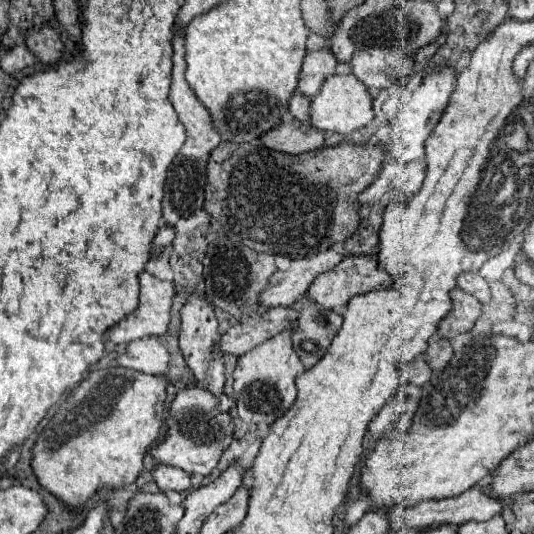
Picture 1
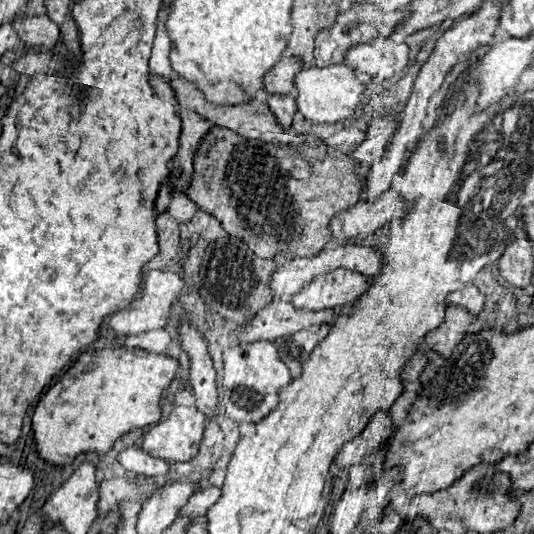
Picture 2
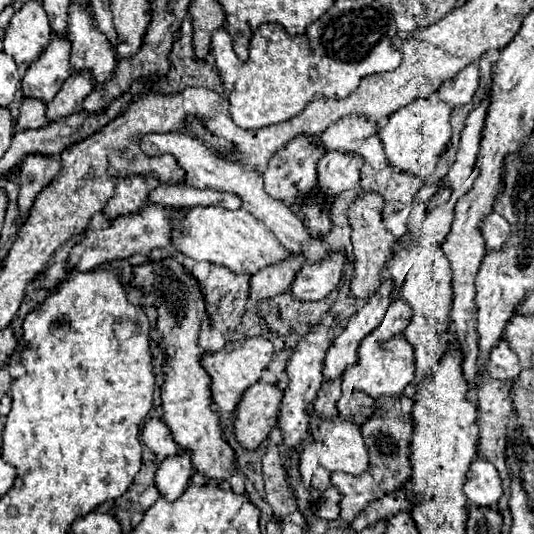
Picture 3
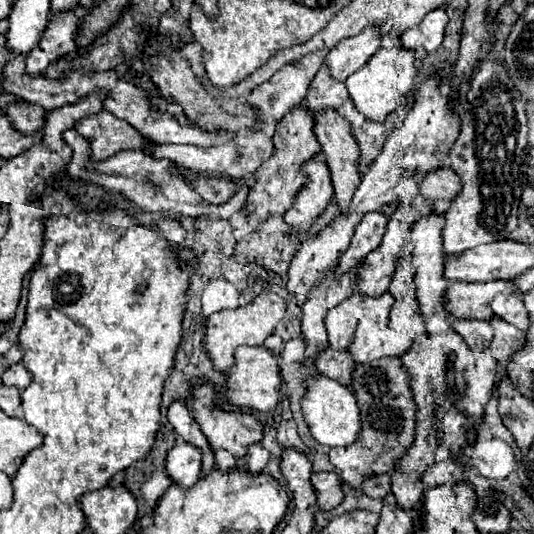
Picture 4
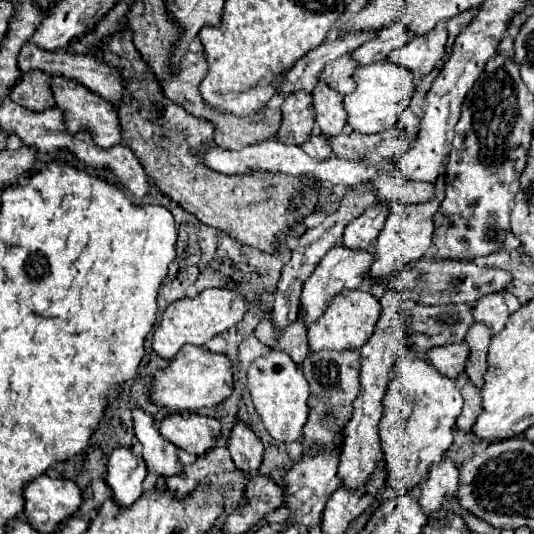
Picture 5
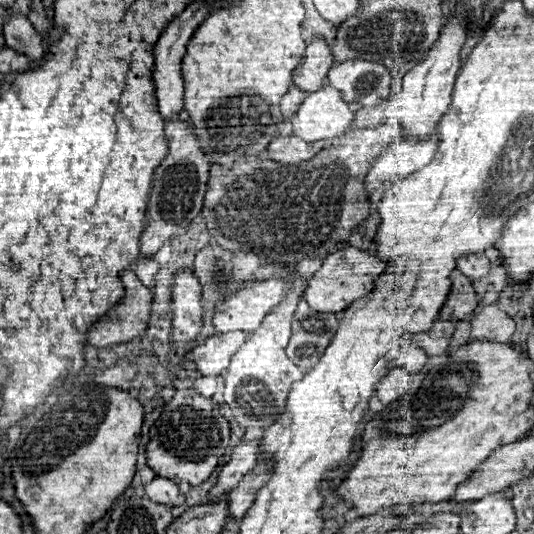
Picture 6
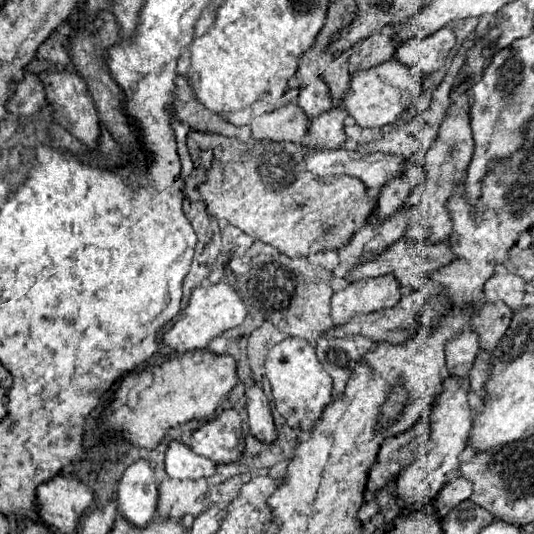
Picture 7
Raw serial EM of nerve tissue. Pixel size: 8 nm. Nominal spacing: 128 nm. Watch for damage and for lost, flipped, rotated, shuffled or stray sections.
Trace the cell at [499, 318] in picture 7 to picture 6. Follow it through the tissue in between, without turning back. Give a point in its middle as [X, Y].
[462, 304]

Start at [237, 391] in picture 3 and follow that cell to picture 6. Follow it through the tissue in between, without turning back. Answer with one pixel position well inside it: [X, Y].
[131, 320]

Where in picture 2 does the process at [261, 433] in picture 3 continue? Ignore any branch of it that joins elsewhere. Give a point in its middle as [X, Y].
[107, 393]

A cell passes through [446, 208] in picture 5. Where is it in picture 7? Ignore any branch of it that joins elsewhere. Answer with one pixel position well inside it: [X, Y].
[523, 80]

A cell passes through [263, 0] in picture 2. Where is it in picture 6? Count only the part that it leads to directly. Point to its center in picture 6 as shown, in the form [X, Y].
[239, 63]

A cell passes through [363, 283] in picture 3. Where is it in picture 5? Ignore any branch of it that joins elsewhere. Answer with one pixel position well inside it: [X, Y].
[330, 115]

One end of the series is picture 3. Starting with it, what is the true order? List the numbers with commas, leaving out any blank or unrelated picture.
3, 4, 5, 7, 2, 1, 6

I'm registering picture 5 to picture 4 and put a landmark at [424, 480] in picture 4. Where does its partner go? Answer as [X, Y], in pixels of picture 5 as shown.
[378, 486]

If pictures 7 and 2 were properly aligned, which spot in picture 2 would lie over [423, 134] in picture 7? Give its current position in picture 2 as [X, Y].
[380, 135]

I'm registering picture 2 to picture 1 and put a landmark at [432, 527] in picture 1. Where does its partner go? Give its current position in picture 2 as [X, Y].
[406, 530]

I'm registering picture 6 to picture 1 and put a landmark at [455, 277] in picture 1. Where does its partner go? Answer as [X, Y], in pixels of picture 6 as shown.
[460, 268]

